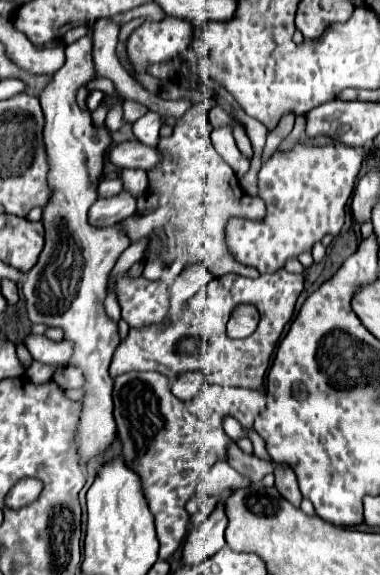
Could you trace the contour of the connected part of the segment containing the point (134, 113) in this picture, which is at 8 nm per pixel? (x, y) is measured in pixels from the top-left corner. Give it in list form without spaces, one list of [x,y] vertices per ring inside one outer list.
[[[123,101],[123,113],[125,113],[125,121],[129,123],[135,123],[139,117],[143,117],[149,109],[137,101]]]

